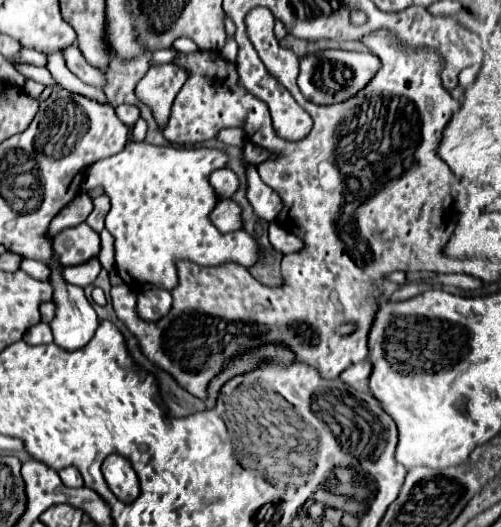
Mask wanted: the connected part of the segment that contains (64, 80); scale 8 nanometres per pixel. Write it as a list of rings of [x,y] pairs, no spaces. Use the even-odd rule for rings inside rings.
[[[61,52],[49,54],[45,68],[51,72],[51,76],[53,76],[65,90],[77,92],[77,94],[81,94],[81,96],[85,94],[85,96],[91,96],[93,100],[97,100],[97,102],[101,102],[101,104],[107,104],[107,98],[105,98],[105,94],[103,94],[103,90],[99,90],[99,88],[95,88],[95,86],[91,86],[91,84],[81,82],[81,80],[65,66]]]

